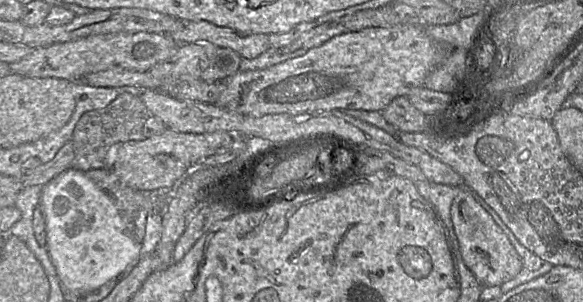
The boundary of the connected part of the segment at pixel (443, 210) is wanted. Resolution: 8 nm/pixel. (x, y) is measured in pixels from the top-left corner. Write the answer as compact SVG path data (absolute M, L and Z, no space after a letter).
M414 182L419 193L436 208L443 225L446 228L447 236L454 241L455 262L463 260L459 251L458 240L453 230L450 207L453 199L459 193L459 187L437 184L434 182Z

